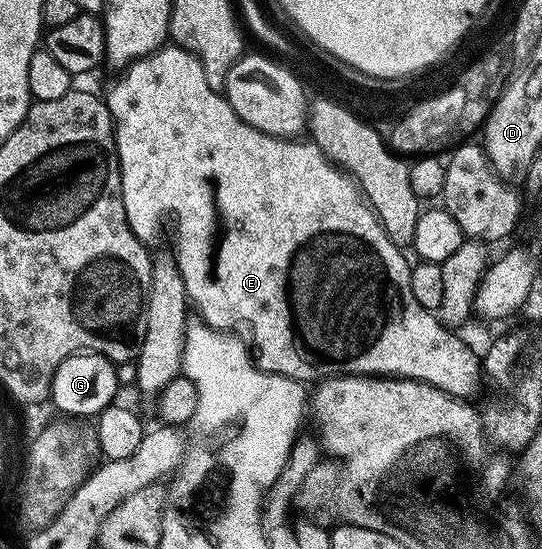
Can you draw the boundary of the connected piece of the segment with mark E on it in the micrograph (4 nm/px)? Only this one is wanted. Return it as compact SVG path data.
M175 43L165 44L163 49L157 53L151 53L148 57L143 57L137 61L133 61L131 65L123 70L122 75L112 86L109 87L108 93L103 94L104 101L108 104L108 110L112 116L112 129L116 132L116 154L120 160L120 182L122 183L122 207L126 207L126 219L130 223L130 231L134 231L134 235L145 243L152 243L152 240L160 233L160 228L163 227L164 221L172 221L172 252L178 271L181 272L182 282L185 284L185 295L190 302L191 308L197 309L199 320L203 321L211 329L219 329L221 331L240 331L236 329L245 329L248 332L247 340L250 342L251 352L254 354L256 365L264 373L271 373L278 377L289 377L301 383L319 383L325 377L405 377L411 381L424 381L427 385L433 385L434 388L440 389L444 393L450 394L452 397L461 399L472 399L472 396L480 389L480 381L482 382L482 361L462 338L459 337L459 332L453 331L451 328L441 324L439 316L435 312L430 311L429 306L414 297L411 291L411 268L410 262L404 258L405 250L401 246L396 245L388 238L386 231L380 226L380 221L376 218L376 214L372 211L372 206L364 200L359 189L356 188L356 182L348 176L345 170L337 167L330 160L324 150L319 149L311 140L308 139L289 139L286 137L275 137L269 133L258 131L254 127L250 127L250 123L246 123L242 119L238 119L238 115L234 111L234 107L230 107L227 97L223 92L217 91L210 87L210 83L206 79L206 71L202 67L202 63L194 54L188 53L181 49Z

